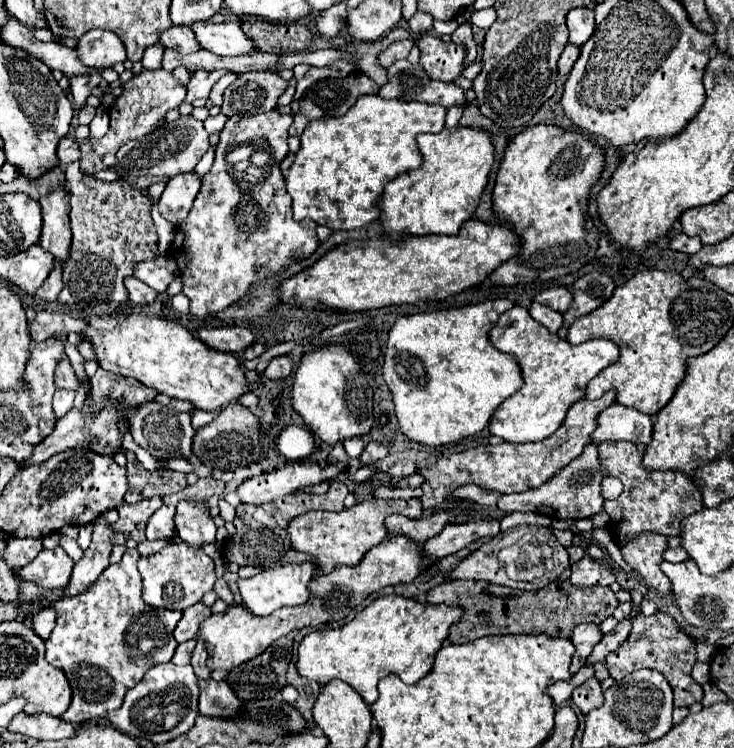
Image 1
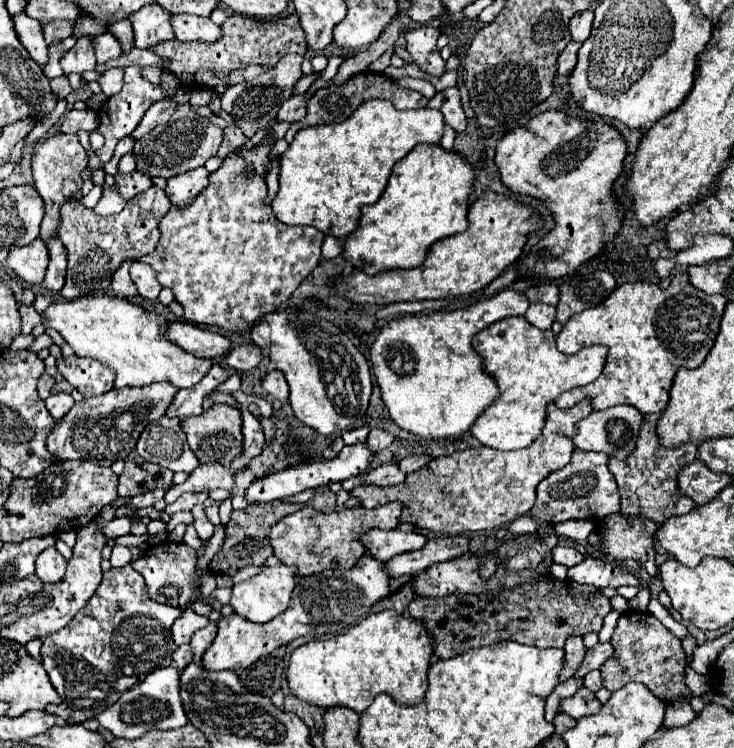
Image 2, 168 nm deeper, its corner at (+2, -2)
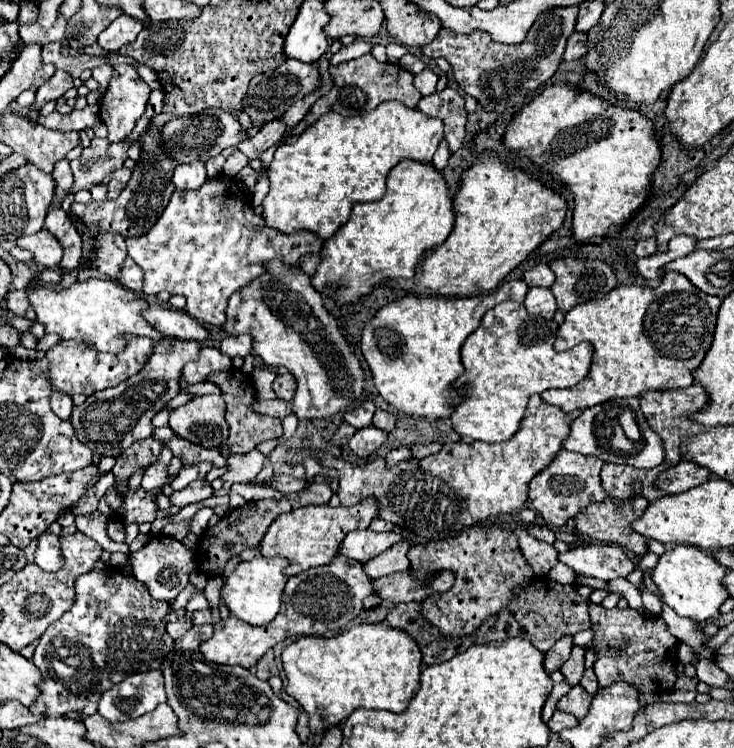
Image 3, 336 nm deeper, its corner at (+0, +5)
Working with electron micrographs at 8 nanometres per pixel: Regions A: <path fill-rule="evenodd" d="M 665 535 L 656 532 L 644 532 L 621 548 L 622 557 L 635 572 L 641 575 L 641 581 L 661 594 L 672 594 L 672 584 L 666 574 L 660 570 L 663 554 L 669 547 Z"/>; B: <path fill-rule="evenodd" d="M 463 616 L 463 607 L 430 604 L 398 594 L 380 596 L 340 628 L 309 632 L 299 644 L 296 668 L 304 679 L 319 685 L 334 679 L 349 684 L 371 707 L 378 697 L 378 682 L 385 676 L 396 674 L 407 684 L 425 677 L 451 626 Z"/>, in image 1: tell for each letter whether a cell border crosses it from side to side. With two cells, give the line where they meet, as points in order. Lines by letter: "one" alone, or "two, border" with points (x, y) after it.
A: one
B: one

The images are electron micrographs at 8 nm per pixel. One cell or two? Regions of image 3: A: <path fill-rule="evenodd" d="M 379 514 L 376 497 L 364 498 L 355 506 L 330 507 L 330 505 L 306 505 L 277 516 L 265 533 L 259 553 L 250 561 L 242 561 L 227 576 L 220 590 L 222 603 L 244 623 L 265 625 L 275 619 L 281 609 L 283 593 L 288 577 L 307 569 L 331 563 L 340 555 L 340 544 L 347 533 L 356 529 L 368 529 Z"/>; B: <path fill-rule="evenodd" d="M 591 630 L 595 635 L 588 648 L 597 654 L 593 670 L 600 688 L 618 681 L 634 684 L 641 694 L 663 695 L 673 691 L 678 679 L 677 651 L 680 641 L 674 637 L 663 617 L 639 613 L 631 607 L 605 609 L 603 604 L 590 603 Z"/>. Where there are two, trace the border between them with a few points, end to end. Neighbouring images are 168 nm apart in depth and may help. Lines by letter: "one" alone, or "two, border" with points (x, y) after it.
A: two, border (259, 554), (268, 557), (283, 556), (288, 562), (288, 565), (283, 570), (287, 577)
B: one

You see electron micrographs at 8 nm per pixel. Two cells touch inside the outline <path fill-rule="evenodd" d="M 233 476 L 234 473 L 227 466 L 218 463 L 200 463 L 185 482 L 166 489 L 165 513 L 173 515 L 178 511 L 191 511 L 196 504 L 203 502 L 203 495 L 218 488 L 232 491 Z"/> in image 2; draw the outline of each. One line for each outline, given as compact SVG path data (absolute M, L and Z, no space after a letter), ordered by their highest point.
M200 463L196 470L182 484L166 489L165 502L171 504L183 493L193 492L207 495L213 490L234 488L234 473L229 467L218 463Z
M187 492L181 494L175 502L171 504L167 504L165 506L165 513L168 515L173 515L178 511L191 511L191 509L198 504L199 502L202 503L204 499L203 494L200 493L193 493Z

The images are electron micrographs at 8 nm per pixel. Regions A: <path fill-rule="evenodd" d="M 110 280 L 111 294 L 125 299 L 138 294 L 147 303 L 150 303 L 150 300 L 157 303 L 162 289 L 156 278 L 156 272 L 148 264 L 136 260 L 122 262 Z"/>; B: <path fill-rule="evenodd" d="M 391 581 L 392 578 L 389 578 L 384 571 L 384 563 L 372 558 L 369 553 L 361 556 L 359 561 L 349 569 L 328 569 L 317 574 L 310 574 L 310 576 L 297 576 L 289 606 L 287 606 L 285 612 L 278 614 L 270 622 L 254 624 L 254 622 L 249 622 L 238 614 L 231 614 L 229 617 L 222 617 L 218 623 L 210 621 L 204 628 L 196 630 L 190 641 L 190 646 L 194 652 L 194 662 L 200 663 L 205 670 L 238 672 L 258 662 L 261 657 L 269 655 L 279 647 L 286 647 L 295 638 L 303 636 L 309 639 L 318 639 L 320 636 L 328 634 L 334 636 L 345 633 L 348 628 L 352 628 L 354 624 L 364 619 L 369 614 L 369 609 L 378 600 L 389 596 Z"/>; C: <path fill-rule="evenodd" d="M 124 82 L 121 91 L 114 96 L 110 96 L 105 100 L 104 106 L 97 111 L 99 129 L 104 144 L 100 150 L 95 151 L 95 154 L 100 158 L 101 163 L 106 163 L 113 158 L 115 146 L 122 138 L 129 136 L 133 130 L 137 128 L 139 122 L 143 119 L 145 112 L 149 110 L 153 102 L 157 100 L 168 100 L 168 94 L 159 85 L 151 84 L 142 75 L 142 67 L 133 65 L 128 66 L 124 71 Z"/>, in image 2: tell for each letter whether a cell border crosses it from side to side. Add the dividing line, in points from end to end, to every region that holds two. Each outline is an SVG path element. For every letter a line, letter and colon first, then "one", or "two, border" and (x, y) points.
A: two, border (131, 262), (129, 264), (129, 274), (137, 293)
B: two, border (218, 623), (216, 634), (202, 653), (200, 663)
C: one

